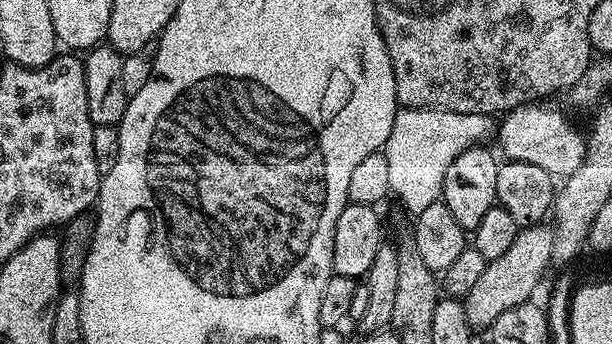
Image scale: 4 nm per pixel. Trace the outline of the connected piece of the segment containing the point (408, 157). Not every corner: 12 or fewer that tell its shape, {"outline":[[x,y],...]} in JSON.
{"outline":[[400,110],[382,150],[412,216],[440,202],[449,165],[490,115]]}

